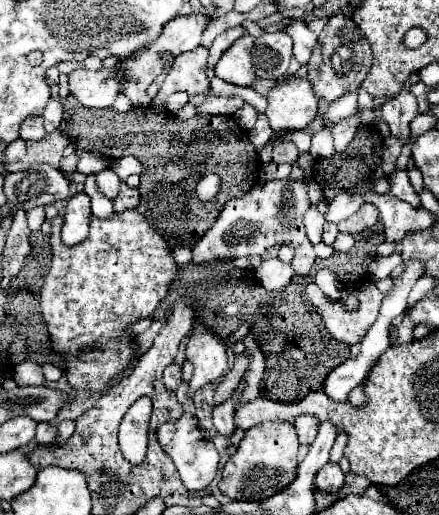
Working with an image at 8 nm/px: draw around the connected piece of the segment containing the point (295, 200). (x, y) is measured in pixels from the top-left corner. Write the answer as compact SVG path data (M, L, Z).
M282 179L268 181L252 187L244 197L230 199L222 209L216 223L206 231L206 235L194 245L194 263L204 265L214 259L236 259L248 255L264 257L272 245L290 243L296 251L292 267L298 275L308 275L316 261L312 243L304 233L302 217L310 207L308 201L308 179Z

